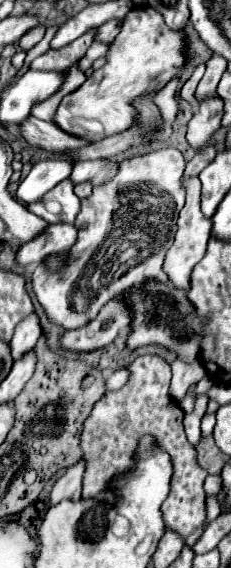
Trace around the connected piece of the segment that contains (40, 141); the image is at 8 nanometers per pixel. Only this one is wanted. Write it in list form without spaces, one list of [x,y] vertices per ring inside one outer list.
[[[29,118],[25,120],[25,124],[19,126],[21,128],[21,138],[35,148],[43,148],[49,152],[63,152],[63,150],[75,150],[85,146],[85,140],[79,140],[75,136],[69,136],[67,132],[63,132],[61,128],[57,128],[51,122],[43,122],[37,118]]]

